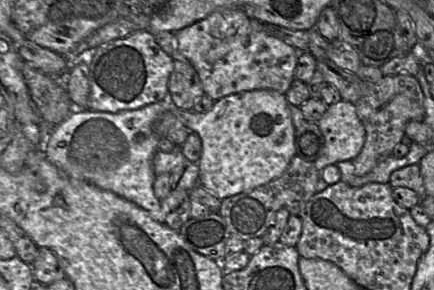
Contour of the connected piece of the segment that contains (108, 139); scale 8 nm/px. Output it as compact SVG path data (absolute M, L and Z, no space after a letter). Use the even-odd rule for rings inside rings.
M168 97L139 109L124 110L118 113L73 109L67 118L54 128L47 142L43 143L43 153L66 176L111 191L147 211L153 220L165 223L160 200L153 192L156 176L153 171L153 157L159 150L158 143L161 139L154 133L153 124L162 113L170 109L174 108ZM139 133L145 136L145 139L141 142L137 142L135 138Z

